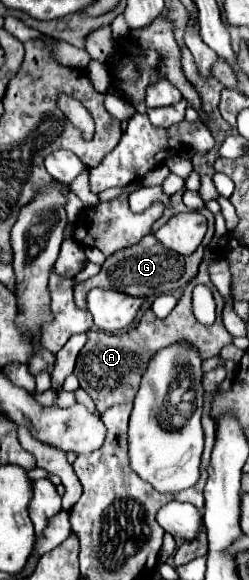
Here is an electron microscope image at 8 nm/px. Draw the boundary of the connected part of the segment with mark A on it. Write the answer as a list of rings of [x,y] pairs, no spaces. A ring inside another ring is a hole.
[[[203,262],[201,264],[201,270],[199,274],[193,278],[193,282],[185,288],[185,294],[181,296],[179,304],[175,306],[175,310],[159,320],[153,316],[151,310],[147,310],[141,318],[141,322],[137,324],[137,328],[131,328],[129,332],[123,332],[121,336],[119,334],[107,334],[107,332],[95,332],[95,330],[89,330],[87,332],[87,342],[85,346],[81,348],[81,354],[77,356],[77,364],[75,364],[75,376],[79,378],[79,384],[81,388],[93,398],[95,406],[99,412],[105,412],[107,408],[115,406],[115,404],[123,404],[123,402],[133,402],[135,398],[135,392],[139,388],[139,382],[141,382],[141,374],[145,372],[147,368],[147,360],[161,348],[173,344],[173,342],[189,342],[193,344],[201,358],[207,360],[211,356],[217,356],[219,350],[227,344],[233,342],[233,336],[225,330],[223,322],[221,322],[221,308],[223,308],[223,296],[217,292],[217,288],[211,284],[209,280],[209,274],[207,274],[207,264]],[[197,284],[205,284],[211,288],[213,292],[213,298],[215,298],[215,304],[217,304],[217,320],[215,324],[211,326],[203,326],[195,314],[193,314],[193,304],[191,304],[191,294],[193,294],[193,288]]]

